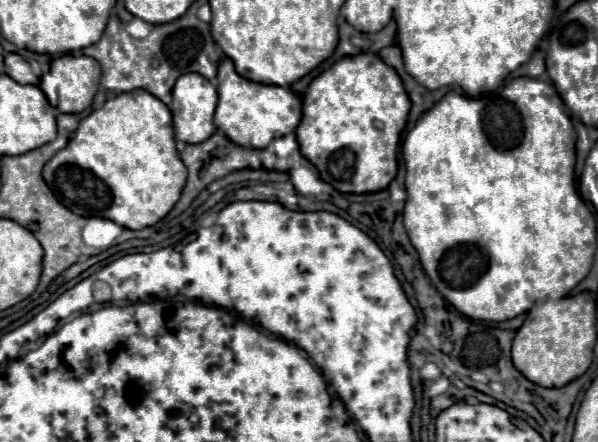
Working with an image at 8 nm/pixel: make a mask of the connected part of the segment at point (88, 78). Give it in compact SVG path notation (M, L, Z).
M66 54L52 60L50 70L41 78L39 87L54 108L60 112L78 114L90 108L92 98L98 90L98 82L100 82L100 64L94 58Z

